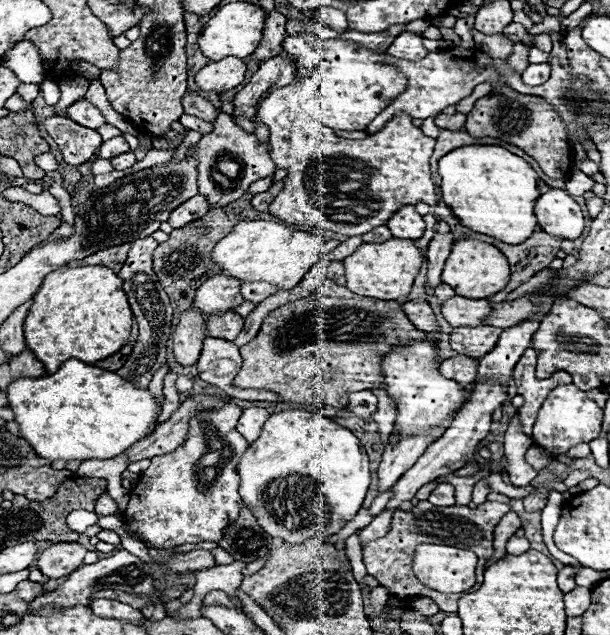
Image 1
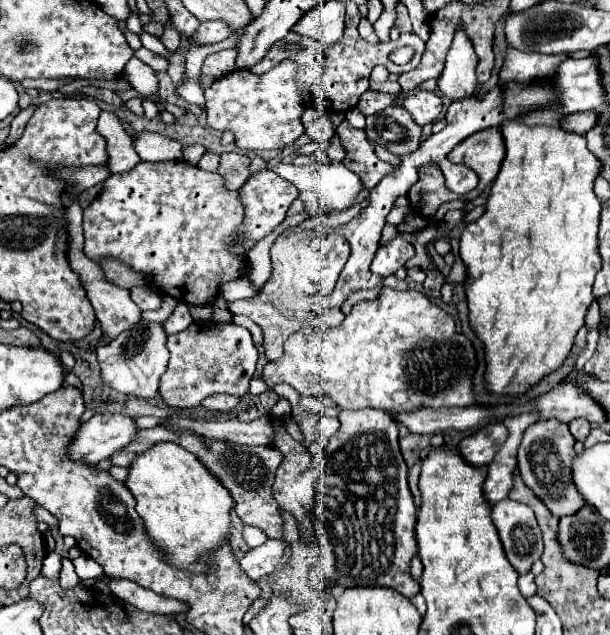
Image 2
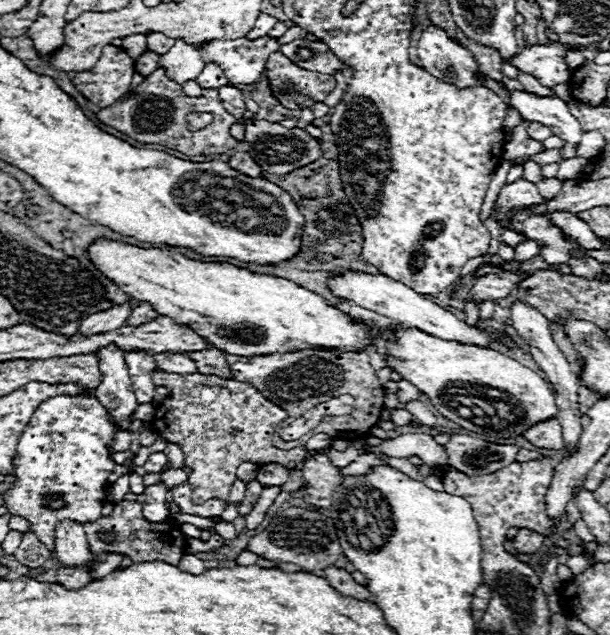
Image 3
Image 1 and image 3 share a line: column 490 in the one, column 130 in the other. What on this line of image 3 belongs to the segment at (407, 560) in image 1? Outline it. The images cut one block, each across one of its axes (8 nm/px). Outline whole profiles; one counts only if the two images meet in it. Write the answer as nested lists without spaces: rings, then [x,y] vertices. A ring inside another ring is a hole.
[[[118,502],[114,504],[114,510],[110,516],[100,516],[100,520],[84,524],[88,548],[94,554],[100,552],[118,552],[118,554],[128,554],[134,562],[152,562],[152,560],[162,560],[168,564],[178,564],[178,560],[184,556],[188,544],[186,536],[182,534],[178,522],[174,520],[164,520],[160,524],[152,524],[144,520],[142,516],[142,504],[138,502]]]

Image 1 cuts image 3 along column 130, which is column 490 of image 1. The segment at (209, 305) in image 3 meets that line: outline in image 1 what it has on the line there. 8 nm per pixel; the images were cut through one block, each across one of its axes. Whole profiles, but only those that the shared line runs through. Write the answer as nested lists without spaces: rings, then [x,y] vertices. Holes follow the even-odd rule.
[[[456,240],[452,246],[452,252],[446,260],[444,272],[442,272],[442,282],[448,284],[450,288],[454,288],[456,294],[466,296],[466,298],[490,298],[496,292],[500,292],[506,284],[508,284],[508,276],[510,276],[510,266],[506,256],[494,248],[492,244],[480,242],[480,240]]]

